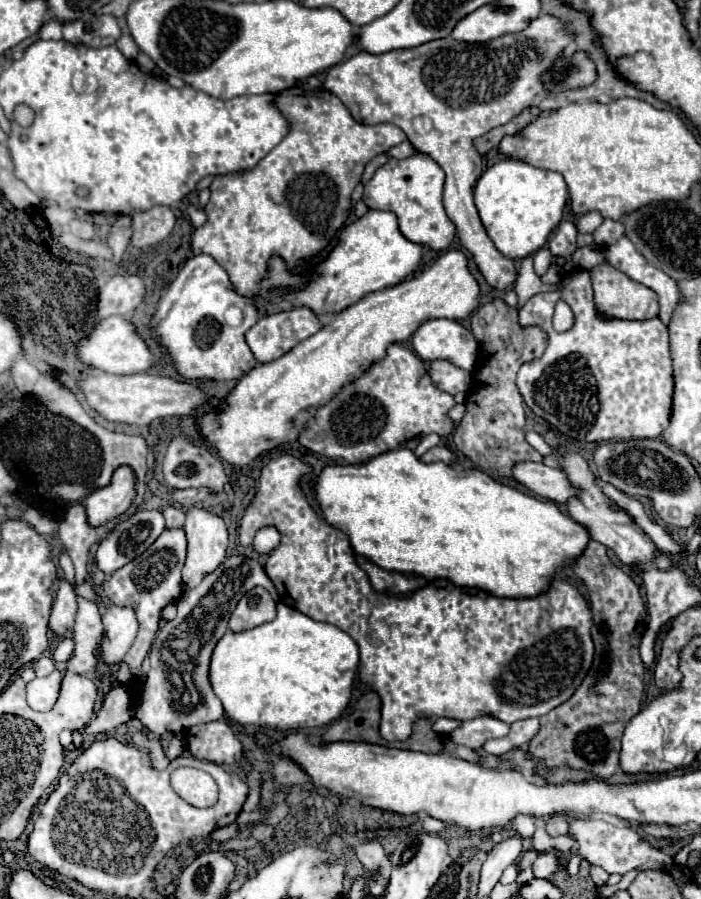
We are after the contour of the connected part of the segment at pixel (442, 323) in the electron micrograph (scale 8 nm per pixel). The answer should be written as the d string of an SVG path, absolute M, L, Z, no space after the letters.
M447 318L423 322L413 332L411 346L423 360L451 360L463 370L473 370L479 360L475 336L459 322Z

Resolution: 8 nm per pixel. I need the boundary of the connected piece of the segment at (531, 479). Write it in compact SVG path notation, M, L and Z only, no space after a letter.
M517 462L511 470L513 480L527 486L531 492L553 500L555 504L565 504L567 494L571 494L571 486L567 486L567 478L559 474L559 470L551 470L541 462Z

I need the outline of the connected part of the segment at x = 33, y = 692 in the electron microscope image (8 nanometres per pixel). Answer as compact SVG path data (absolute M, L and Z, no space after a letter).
M55 670L45 678L35 678L33 682L27 684L27 702L33 710L37 712L49 712L57 698L59 698L59 688L63 682L63 672Z

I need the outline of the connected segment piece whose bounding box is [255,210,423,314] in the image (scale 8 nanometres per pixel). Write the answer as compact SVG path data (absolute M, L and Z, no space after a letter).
M369 210L363 218L343 228L341 240L321 264L309 262L301 272L289 272L283 260L273 256L269 262L269 276L261 282L255 304L261 314L275 314L295 306L307 306L315 310L315 314L339 314L363 296L403 282L417 270L421 258L423 246L401 234L393 212Z

